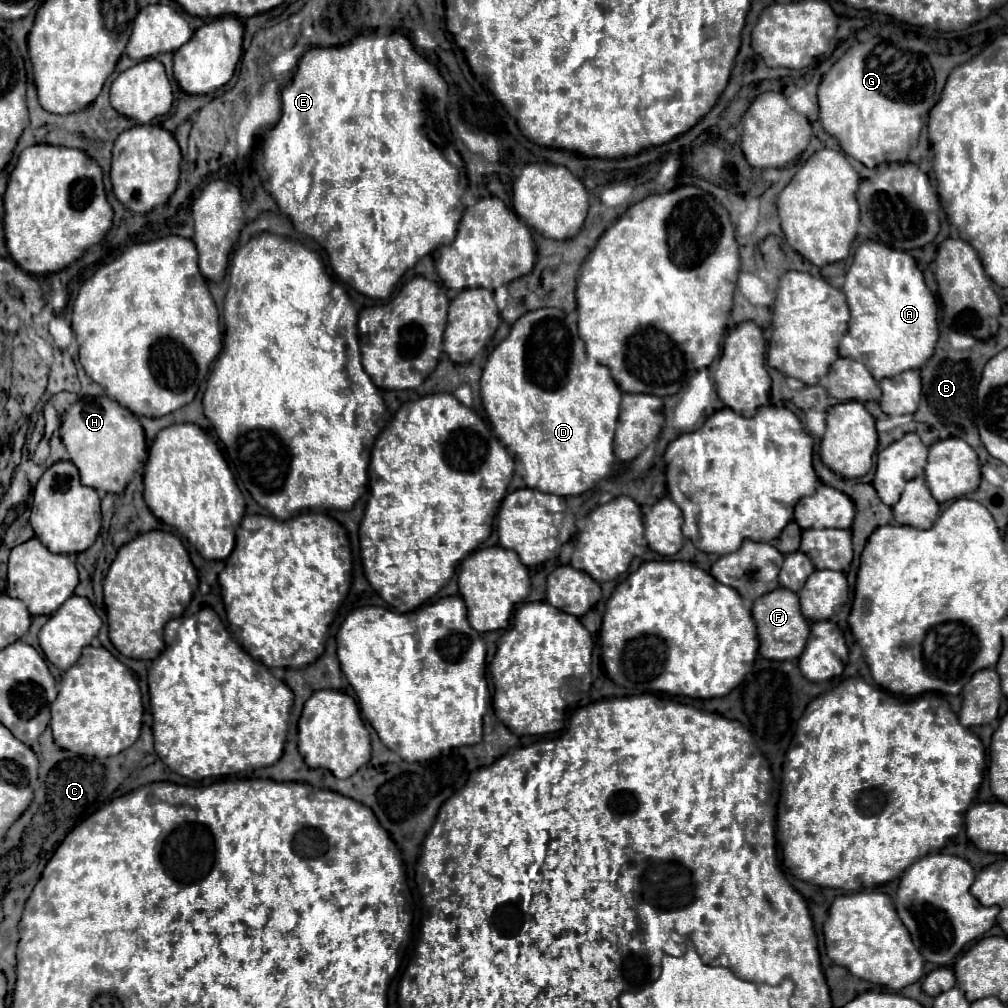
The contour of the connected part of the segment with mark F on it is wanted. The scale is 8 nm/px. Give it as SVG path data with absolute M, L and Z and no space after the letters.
M778 587L772 593L766 593L764 597L754 601L752 617L756 621L756 631L758 631L758 643L760 643L758 651L764 659L792 661L800 657L806 645L806 639L810 635L810 623L800 613L800 603L796 593L784 587Z

